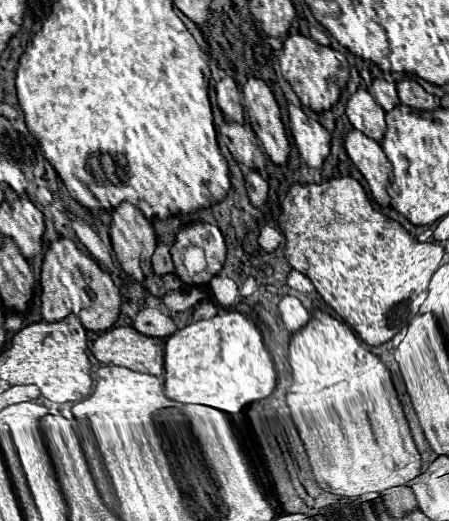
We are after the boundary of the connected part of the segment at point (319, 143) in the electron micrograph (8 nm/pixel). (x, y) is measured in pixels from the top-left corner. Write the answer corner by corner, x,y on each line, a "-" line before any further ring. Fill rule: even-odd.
290,104
288,112
290,112
290,130
300,156
308,166
320,168
330,152
330,134
324,130
320,122
308,118
302,112
302,108

